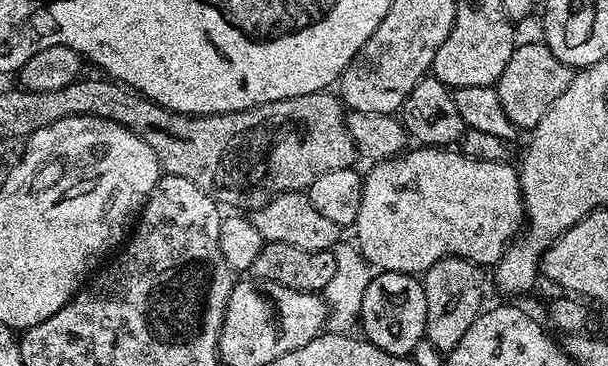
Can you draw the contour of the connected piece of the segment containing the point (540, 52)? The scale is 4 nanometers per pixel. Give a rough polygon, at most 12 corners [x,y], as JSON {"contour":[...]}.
{"contour":[[544,41],[514,45],[495,87],[532,131],[574,71]]}

